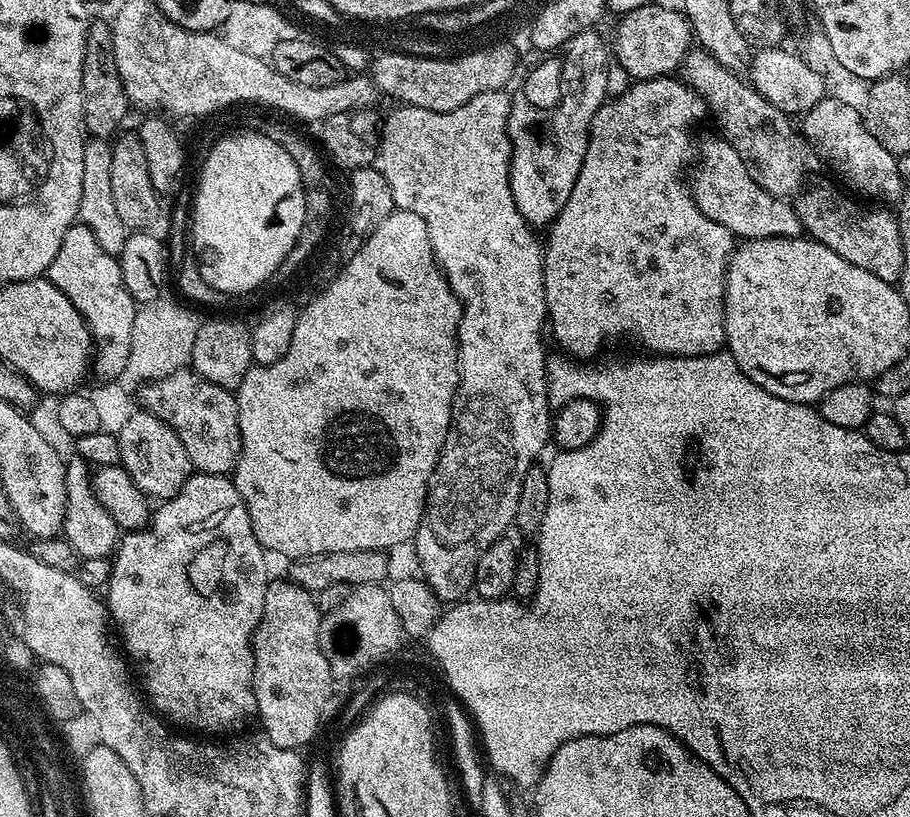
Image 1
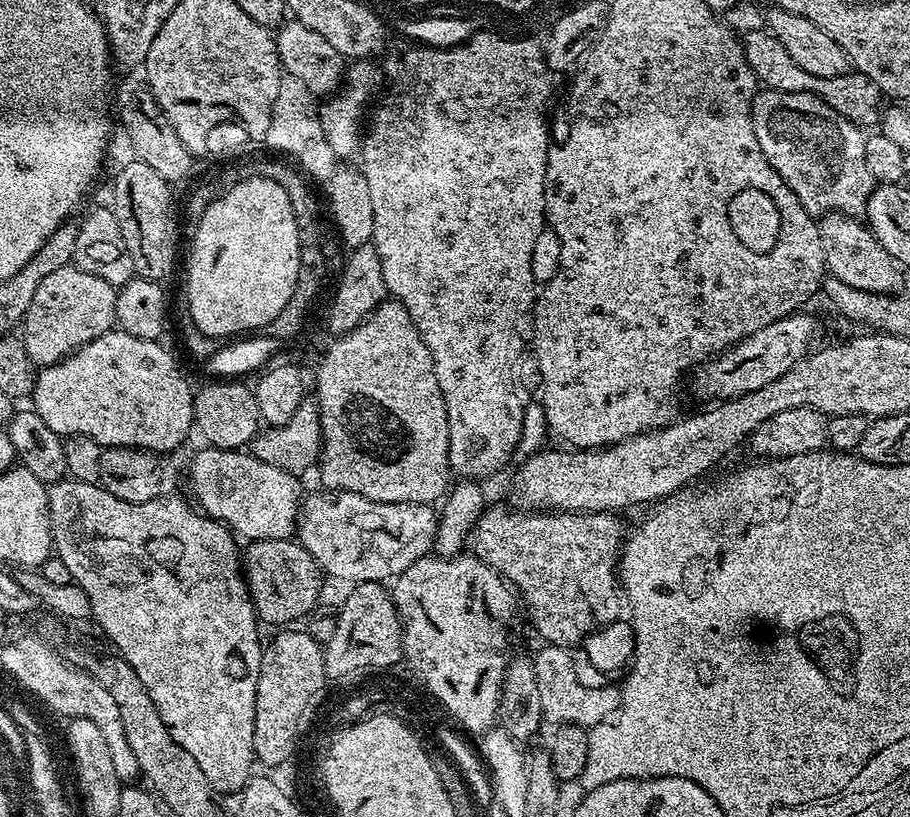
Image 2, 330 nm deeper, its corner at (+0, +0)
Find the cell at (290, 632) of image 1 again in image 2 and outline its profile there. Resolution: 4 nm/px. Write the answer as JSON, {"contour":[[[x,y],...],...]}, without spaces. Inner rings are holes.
{"contour":[[[280,630],[272,641],[263,645],[260,654],[258,694],[254,710],[254,750],[257,761],[268,770],[279,767],[279,762],[292,753],[296,727],[308,720],[308,711],[319,693],[321,684],[321,644],[310,638],[307,630]]]}

